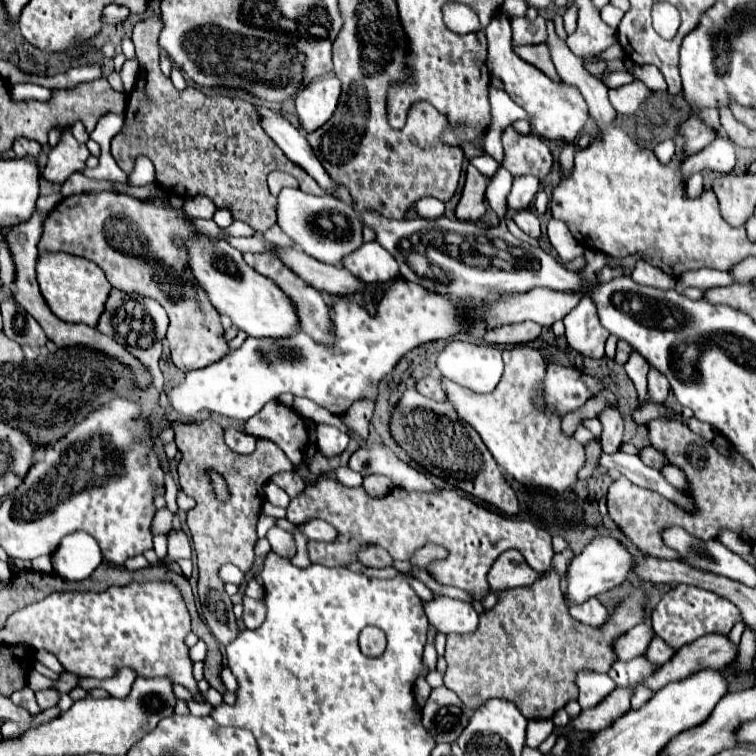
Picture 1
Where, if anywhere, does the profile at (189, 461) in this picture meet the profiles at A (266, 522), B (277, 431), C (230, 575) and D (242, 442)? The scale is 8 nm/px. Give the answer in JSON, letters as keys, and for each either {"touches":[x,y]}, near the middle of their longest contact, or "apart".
{"A":{"touches":[255,526]},"B":{"touches":[280,448]},"C":{"touches":[225,564]},"D":{"touches":[232,449]}}

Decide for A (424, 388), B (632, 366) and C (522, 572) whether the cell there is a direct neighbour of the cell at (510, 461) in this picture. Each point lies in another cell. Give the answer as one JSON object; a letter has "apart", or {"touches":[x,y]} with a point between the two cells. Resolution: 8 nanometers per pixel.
{"A":{"touches":[443,387]},"B":"apart","C":"apart"}

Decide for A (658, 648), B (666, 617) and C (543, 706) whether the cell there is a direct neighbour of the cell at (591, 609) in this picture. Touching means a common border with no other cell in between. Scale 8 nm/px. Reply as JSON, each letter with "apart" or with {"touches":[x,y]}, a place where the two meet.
{"A":"apart","B":"apart","C":{"touches":[587,624]}}

